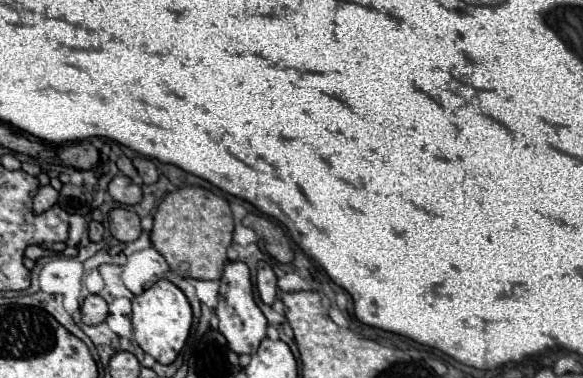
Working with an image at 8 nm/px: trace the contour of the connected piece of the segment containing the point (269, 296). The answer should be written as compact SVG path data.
M257 264L257 292L265 304L273 304L277 300L277 278L269 264Z

